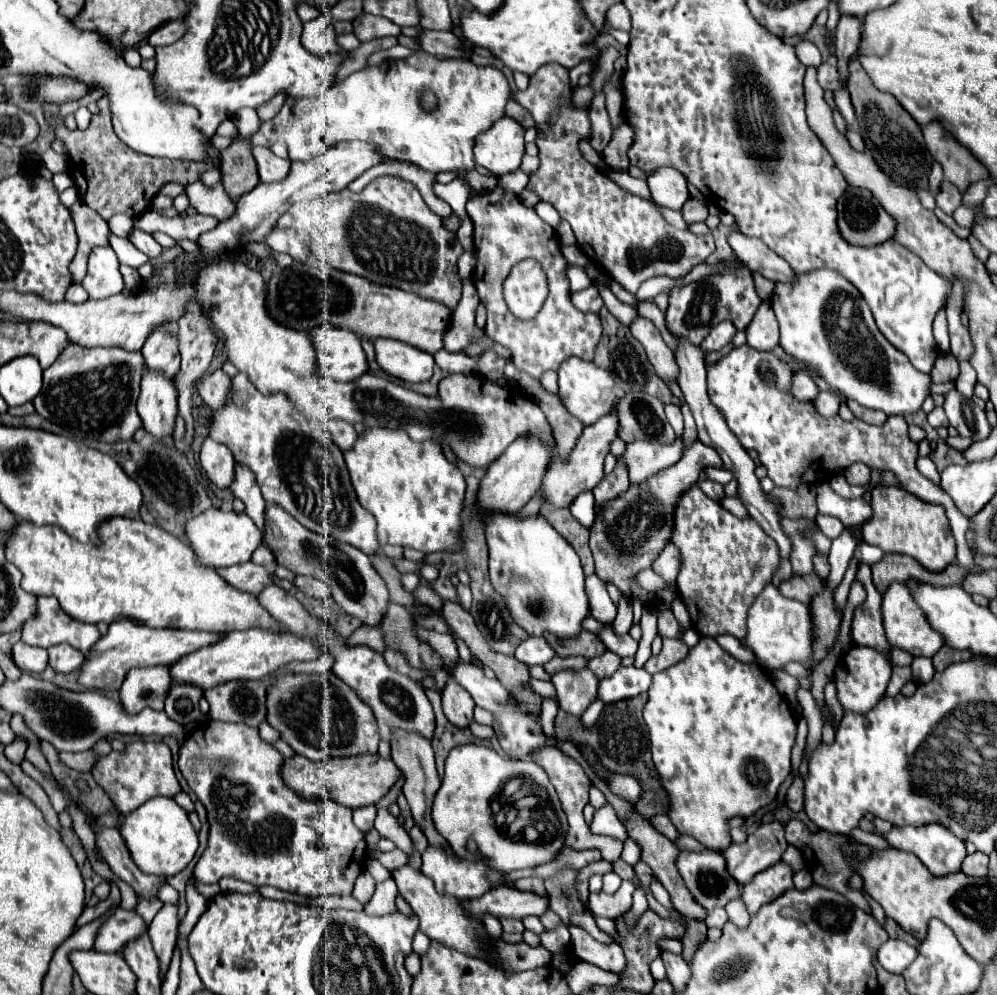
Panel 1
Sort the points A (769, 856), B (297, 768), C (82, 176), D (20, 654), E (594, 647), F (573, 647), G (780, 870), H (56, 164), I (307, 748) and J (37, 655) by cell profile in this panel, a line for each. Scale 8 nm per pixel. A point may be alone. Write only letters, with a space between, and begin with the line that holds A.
A
B
C
D J
E F
G
H
I

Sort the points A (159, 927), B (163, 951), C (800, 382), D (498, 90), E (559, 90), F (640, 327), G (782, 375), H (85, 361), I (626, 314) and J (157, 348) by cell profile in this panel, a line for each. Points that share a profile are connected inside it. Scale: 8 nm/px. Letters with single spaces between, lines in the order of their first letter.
A B
C
D
E
F
G
H
I
J

